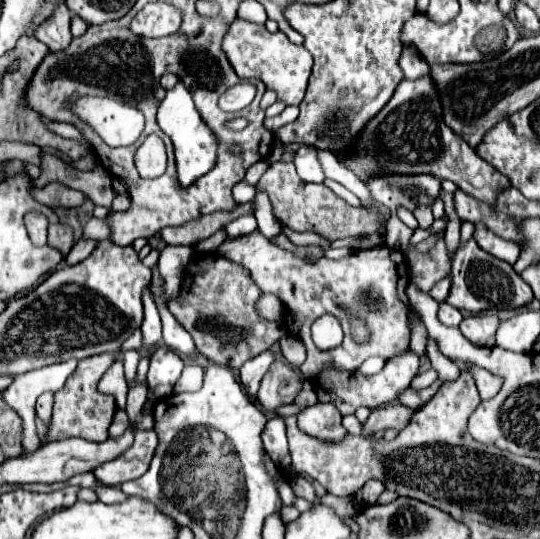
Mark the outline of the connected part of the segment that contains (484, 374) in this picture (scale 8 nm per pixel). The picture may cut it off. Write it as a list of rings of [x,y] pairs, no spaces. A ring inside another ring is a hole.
[[[471,368],[471,374],[475,376],[475,382],[477,382],[477,388],[479,388],[479,394],[481,394],[481,400],[491,400],[493,396],[497,396],[497,392],[501,390],[503,386],[503,378],[501,376],[493,376],[491,372],[483,370],[483,368]]]

